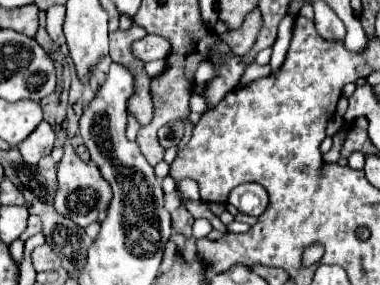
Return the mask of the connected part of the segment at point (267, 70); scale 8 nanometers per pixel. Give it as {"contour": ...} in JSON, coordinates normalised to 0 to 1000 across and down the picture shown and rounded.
{"contour":[[[666,218],[666,225],[655,225],[655,239],[645,246],[629,302],[645,302],[645,295],[655,295],[655,288],[666,288],[666,281],[676,281],[676,274],[708,267],[708,260],[713,260],[713,232],[708,232],[708,225],[703,225],[703,232],[682,232],[676,218]]]}

